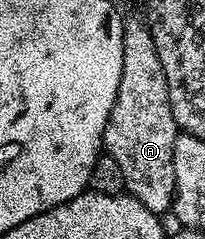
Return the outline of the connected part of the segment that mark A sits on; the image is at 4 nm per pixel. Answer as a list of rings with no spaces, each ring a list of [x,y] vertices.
[[[128,16],[123,23],[123,54],[121,55],[121,83],[117,87],[117,99],[113,103],[113,111],[109,111],[109,119],[105,123],[105,131],[103,132],[103,149],[106,156],[111,157],[117,163],[117,167],[121,167],[121,175],[123,176],[124,190],[130,196],[136,197],[145,207],[149,207],[149,211],[162,214],[170,210],[175,203],[175,176],[173,175],[173,143],[180,135],[180,127],[173,119],[173,111],[169,103],[169,87],[165,83],[165,71],[161,67],[161,58],[157,55],[157,43],[153,43],[153,35],[149,31],[146,21],[142,16]]]

